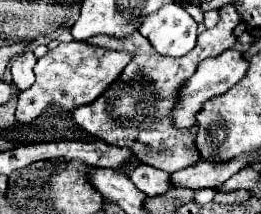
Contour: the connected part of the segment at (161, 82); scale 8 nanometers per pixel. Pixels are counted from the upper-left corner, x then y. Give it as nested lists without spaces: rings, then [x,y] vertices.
[[[219,20],[215,28],[199,34],[197,46],[183,58],[159,56],[155,48],[147,44],[147,38],[143,38],[139,32],[133,32],[133,36],[127,40],[115,40],[109,36],[95,36],[95,40],[87,40],[95,46],[129,52],[133,58],[129,66],[119,74],[119,78],[95,102],[73,110],[75,122],[89,134],[105,140],[107,144],[131,148],[143,164],[155,166],[169,174],[189,168],[191,164],[199,162],[199,150],[195,146],[199,124],[195,122],[191,128],[185,130],[175,128],[175,124],[171,124],[173,110],[179,104],[179,92],[183,84],[195,74],[199,62],[233,48],[237,40],[233,30],[235,26],[223,26],[223,20]]]

